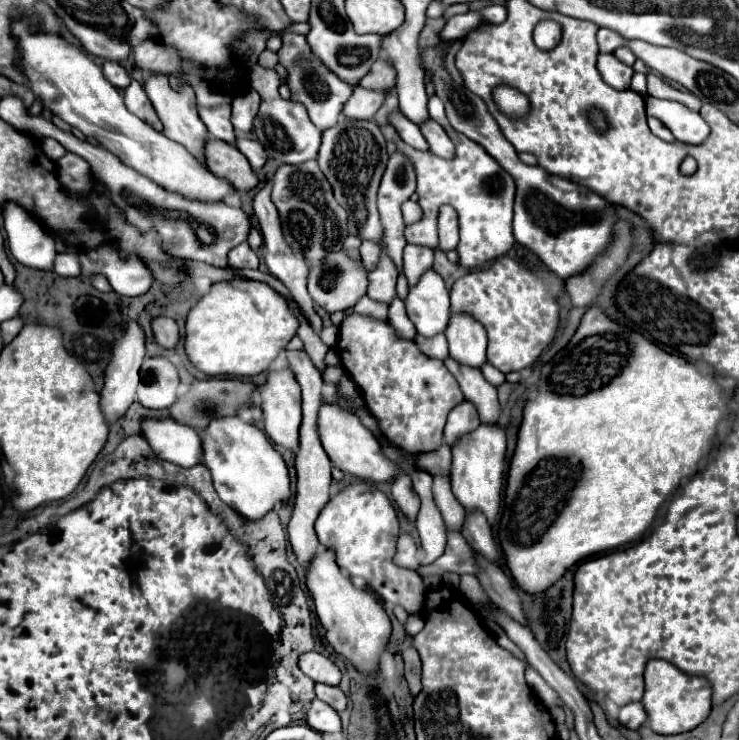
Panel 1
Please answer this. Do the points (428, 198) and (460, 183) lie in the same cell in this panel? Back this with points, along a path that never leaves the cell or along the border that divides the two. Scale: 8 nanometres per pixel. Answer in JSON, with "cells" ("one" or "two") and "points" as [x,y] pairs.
{"cells":"one","points":[[433,199]]}

